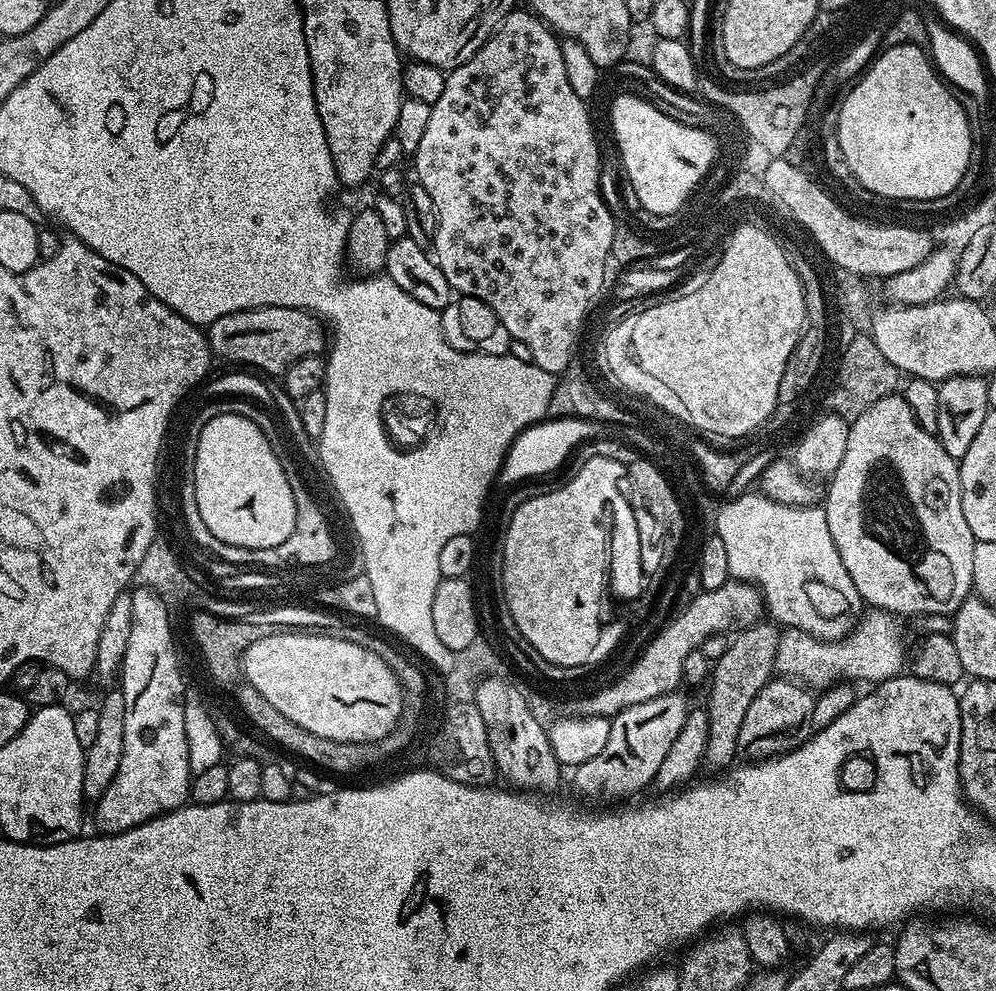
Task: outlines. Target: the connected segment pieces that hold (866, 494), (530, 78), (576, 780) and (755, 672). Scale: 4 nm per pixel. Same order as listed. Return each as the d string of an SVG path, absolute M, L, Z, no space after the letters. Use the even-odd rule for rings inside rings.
M891 394L874 402L865 413L849 423L849 438L846 442L846 452L841 465L831 474L828 484L828 497L822 500L822 507L826 514L826 526L830 526L830 538L834 538L834 546L838 546L838 554L842 554L842 566L846 566L846 574L858 586L858 594L865 605L873 609L891 612L897 617L904 616L940 616L943 612L955 613L963 600L969 599L973 591L974 578L973 557L977 544L974 534L970 534L970 525L962 515L962 494L960 493L960 466L958 461L950 458L946 450L940 445L935 435L922 426L914 418L914 410L906 406L903 395Z
M528 10L523 11L509 12L496 27L492 37L465 64L447 73L446 90L442 90L442 98L438 98L438 102L431 104L426 134L422 134L422 142L418 142L418 150L414 153L415 179L434 201L436 230L431 233L430 248L436 265L440 267L442 274L446 274L446 282L450 282L453 293L481 299L486 306L490 306L502 325L506 326L511 339L530 346L533 354L531 363L547 372L561 374L567 370L568 364L573 363L572 355L575 352L577 354L578 343L585 331L584 319L604 284L604 267L607 269L610 264L610 242L614 242L618 221L612 217L612 212L600 193L600 148L596 145L596 132L592 129L592 116L584 105L587 104L585 97L574 94L574 89L570 87L570 78L566 78L561 41L557 33L539 16Z
M679 691L667 692L658 698L650 698L650 702L638 702L638 706L630 706L625 712L619 712L617 716L611 717L610 739L602 749L602 754L594 754L590 762L582 762L571 773L572 784L588 800L593 800L596 806L604 806L607 800L620 802L623 796L632 796L640 792L644 787L651 785L658 774L658 766L662 766L662 758L670 750L674 738L678 738L682 730L682 722L686 722L690 711L690 703Z
M757 622L748 628L739 629L729 639L726 654L711 665L710 683L708 688L708 741L703 763L716 770L724 770L738 756L738 732L741 729L742 718L760 694L764 686L773 679L775 671L775 654L778 653L781 629L775 623Z

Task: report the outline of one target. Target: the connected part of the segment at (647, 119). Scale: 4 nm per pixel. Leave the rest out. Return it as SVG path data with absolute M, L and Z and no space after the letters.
M618 97L612 104L612 132L637 202L656 216L668 216L687 202L688 195L697 190L717 163L718 140L708 130L704 134L693 132L692 126L668 116L651 99L645 99Z

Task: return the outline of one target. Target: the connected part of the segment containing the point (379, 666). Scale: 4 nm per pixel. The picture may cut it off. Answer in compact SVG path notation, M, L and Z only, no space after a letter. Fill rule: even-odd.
M278 634L274 637L263 638L260 642L254 642L254 644L244 652L242 676L245 681L248 679L249 682L252 683L252 688L256 691L253 693L255 693L259 699L270 702L270 706L274 706L274 710L282 710L282 714L286 714L286 718L290 718L290 722L304 727L305 730L312 731L313 734L318 734L321 738L330 738L334 742L362 742L365 744L367 740L381 740L382 737L388 736L396 729L396 724L400 721L400 716L403 713L403 690L398 678L391 672L390 666L388 666L378 654L363 649L362 646L354 645L353 642L340 641L336 637L330 637L325 634L317 634L314 636Z

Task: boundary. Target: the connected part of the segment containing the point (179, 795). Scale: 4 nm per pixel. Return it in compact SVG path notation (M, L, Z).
M140 586L136 590L131 593L133 625L130 640L118 673L118 687L126 698L126 742L122 742L122 762L114 782L110 782L106 794L102 794L102 798L94 804L96 824L100 827L97 829L106 836L125 832L153 820L155 816L183 808L190 800L186 725L183 721L186 694L180 660L176 657L176 640L172 637L172 624L168 621L170 608L154 589Z

